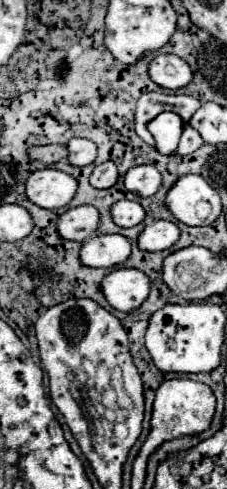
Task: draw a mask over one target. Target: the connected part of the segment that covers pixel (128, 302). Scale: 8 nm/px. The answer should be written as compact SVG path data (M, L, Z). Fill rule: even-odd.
M117 268L101 282L107 302L123 312L139 308L149 296L149 278L135 268Z

